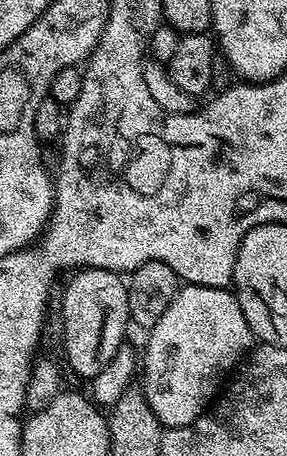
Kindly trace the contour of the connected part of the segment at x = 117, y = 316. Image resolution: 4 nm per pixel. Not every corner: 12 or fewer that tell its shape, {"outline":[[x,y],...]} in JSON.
{"outline":[[110,269],[73,272],[60,301],[64,357],[91,379],[130,329]]}

